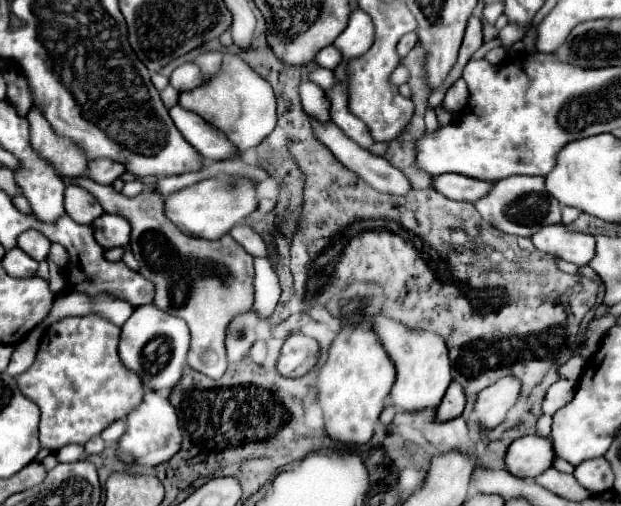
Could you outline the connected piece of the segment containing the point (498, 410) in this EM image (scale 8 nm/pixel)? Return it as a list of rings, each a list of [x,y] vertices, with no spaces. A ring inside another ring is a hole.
[[[506,375],[480,391],[474,403],[474,413],[478,415],[478,421],[484,429],[494,429],[504,421],[506,413],[516,405],[520,397],[520,387],[522,383],[518,377]]]

